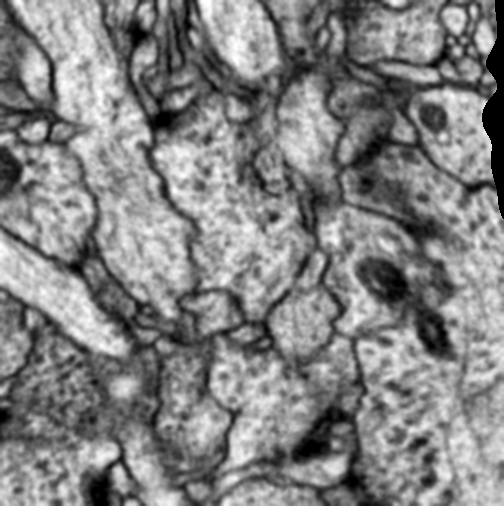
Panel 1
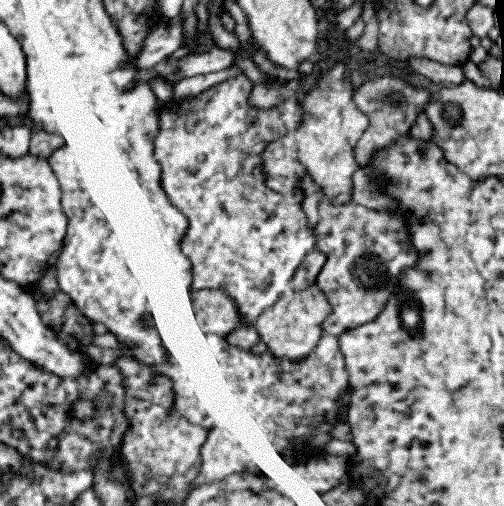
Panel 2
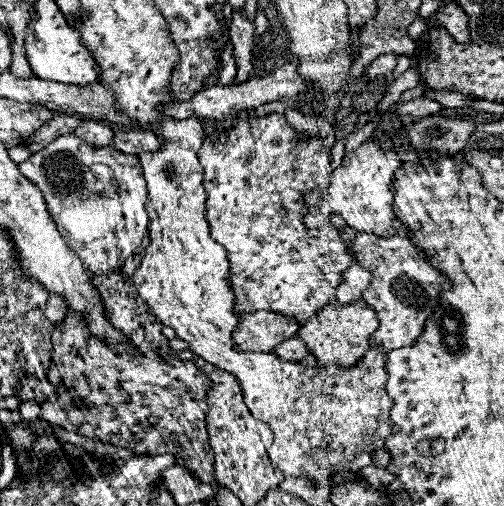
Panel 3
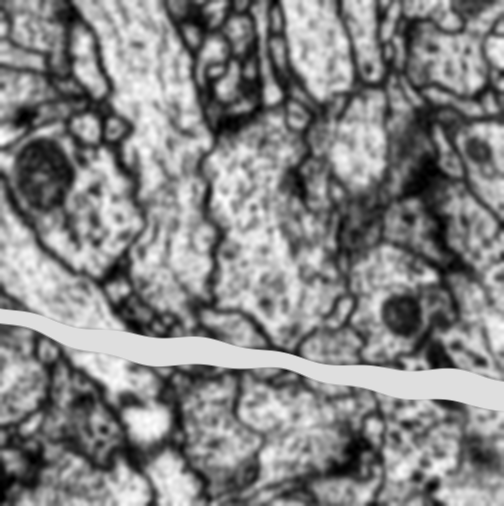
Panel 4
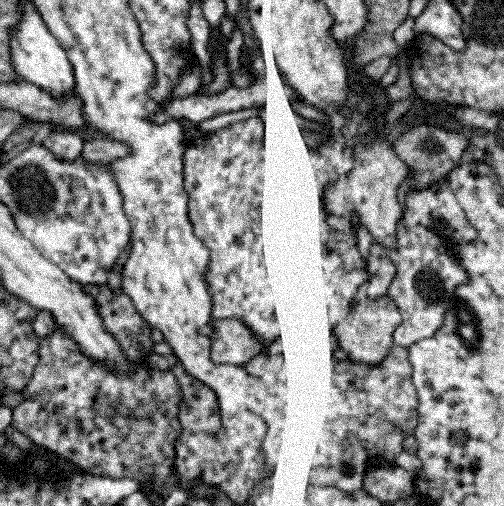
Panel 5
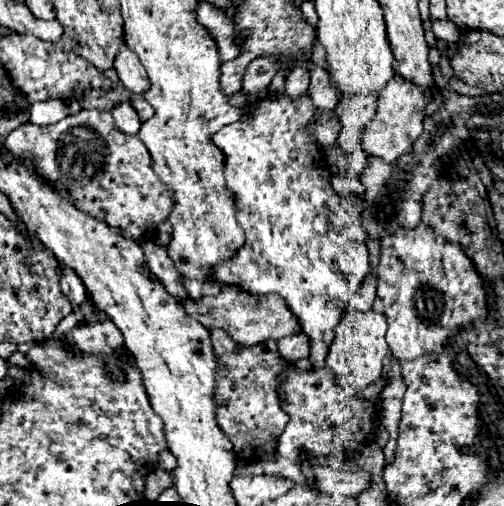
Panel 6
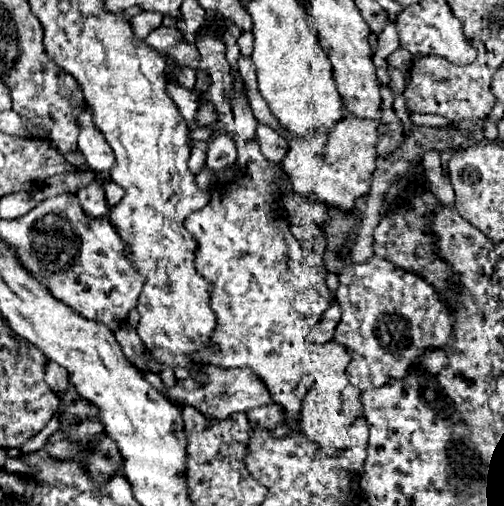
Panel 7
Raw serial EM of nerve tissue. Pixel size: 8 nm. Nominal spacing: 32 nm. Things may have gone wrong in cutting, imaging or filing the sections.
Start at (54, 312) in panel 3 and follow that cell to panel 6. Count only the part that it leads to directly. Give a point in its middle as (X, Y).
(70, 283)

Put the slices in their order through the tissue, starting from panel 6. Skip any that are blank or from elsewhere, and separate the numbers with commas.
6, 7, 4, 1, 2, 5, 3

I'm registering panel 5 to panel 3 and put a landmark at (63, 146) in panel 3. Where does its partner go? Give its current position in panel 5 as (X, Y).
(31, 158)

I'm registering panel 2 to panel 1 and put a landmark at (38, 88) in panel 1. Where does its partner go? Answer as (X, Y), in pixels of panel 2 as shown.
(14, 86)

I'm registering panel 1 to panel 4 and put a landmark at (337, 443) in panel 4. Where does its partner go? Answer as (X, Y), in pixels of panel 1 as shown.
(305, 419)

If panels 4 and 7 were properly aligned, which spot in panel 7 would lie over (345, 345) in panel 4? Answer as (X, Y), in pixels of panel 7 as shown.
(329, 363)

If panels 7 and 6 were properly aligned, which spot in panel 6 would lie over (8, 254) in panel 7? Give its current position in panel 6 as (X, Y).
(32, 158)

